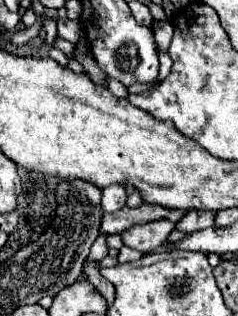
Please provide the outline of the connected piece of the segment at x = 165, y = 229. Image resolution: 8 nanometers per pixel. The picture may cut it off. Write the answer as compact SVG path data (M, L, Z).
M165 220L145 222L141 226L131 226L129 230L125 230L125 234L121 234L121 240L125 246L135 248L143 254L149 254L167 242L167 236L173 228L175 228L175 224L165 222Z

